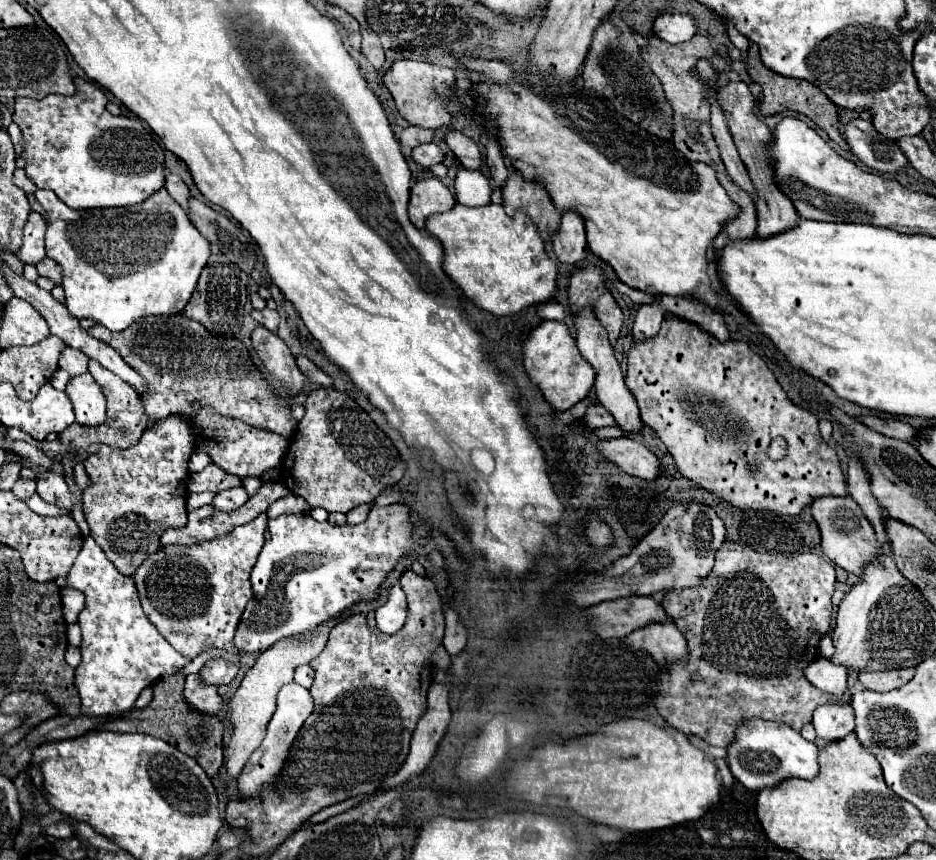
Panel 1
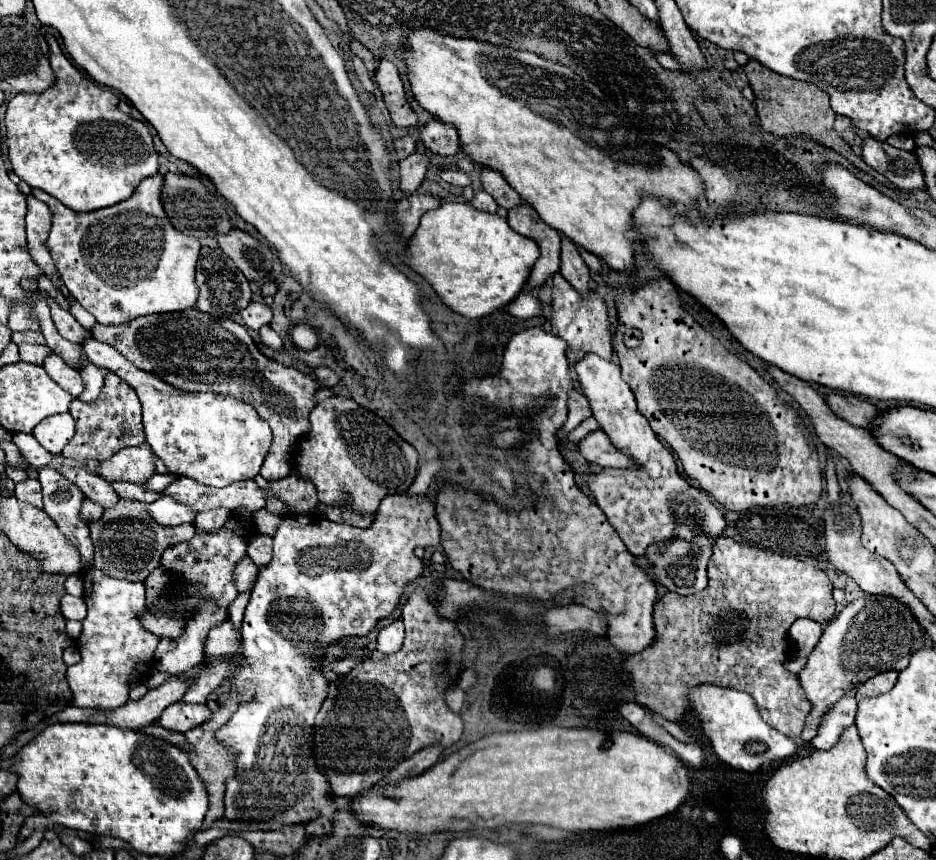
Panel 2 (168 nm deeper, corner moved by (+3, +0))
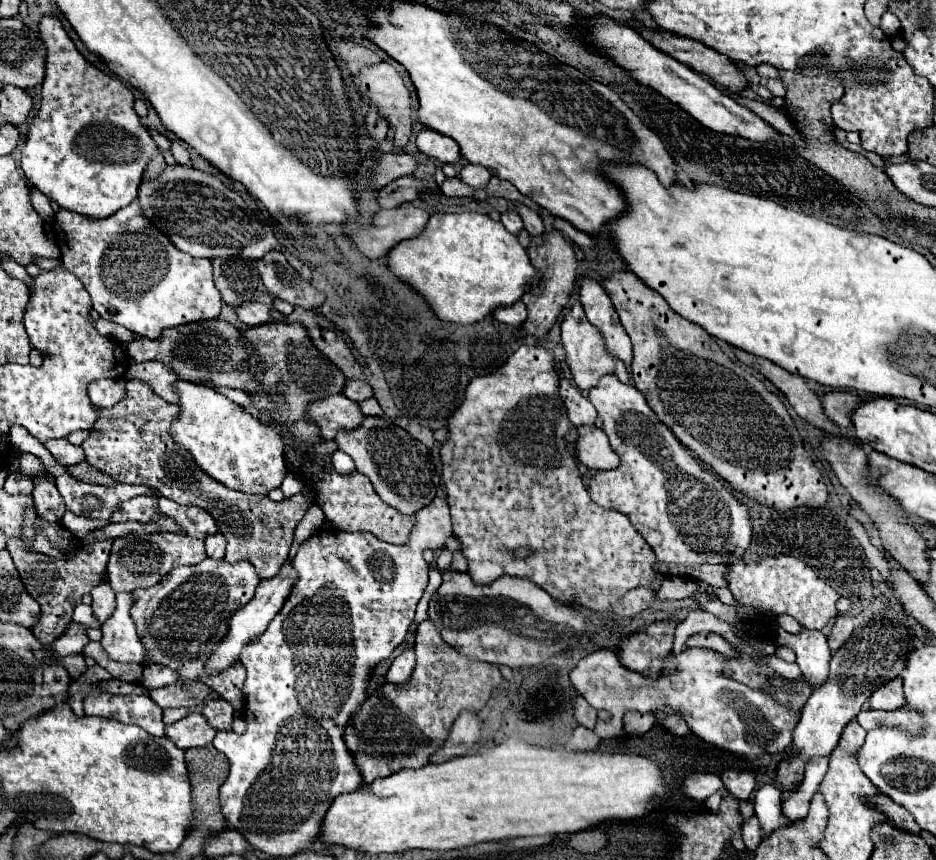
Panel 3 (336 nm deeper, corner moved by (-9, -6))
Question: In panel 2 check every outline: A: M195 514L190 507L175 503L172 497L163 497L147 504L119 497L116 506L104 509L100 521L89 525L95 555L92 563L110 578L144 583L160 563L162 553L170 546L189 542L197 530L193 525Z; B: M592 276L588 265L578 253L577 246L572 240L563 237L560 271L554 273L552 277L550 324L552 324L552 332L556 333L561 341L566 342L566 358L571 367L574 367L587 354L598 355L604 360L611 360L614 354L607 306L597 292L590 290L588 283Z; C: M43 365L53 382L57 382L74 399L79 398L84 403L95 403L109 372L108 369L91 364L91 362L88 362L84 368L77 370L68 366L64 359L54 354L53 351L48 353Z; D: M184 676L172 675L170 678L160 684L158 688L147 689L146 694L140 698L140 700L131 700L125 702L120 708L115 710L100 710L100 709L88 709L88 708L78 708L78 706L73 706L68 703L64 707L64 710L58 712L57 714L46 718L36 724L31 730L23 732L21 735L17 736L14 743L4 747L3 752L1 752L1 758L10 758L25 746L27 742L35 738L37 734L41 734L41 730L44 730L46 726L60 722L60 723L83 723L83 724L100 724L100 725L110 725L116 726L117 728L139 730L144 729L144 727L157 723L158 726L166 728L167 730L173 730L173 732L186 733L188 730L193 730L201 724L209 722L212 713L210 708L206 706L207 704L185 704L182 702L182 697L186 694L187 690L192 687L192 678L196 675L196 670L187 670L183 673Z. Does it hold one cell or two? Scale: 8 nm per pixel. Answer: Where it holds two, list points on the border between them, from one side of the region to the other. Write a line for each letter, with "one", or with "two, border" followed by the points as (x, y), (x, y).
A: two, border (147, 504), (145, 508), (147, 513), (161, 525), (173, 526), (180, 523), (192, 523)
B: two, border (559, 272), (581, 293), (586, 294), (590, 290)
C: two, border (80, 370), (84, 391), (79, 397)
D: two, border (181, 701), (178, 700), (169, 705), (157, 717), (157, 722)

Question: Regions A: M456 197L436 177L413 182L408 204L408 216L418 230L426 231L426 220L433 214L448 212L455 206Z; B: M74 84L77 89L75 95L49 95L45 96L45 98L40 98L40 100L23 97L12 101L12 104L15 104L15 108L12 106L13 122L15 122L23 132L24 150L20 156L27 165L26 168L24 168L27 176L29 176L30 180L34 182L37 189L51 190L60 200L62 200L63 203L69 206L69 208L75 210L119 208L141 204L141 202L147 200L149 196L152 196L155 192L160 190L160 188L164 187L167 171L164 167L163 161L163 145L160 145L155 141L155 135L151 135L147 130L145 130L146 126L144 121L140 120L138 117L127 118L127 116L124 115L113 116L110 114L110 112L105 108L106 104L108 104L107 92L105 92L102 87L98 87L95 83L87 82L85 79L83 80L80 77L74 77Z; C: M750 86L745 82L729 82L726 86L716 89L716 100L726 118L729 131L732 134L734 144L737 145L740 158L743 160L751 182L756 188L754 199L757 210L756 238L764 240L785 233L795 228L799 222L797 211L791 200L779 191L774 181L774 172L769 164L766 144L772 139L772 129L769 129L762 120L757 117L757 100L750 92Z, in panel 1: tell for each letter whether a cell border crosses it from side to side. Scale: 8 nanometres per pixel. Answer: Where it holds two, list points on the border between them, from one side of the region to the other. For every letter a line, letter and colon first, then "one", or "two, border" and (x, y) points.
A: one
B: one
C: one

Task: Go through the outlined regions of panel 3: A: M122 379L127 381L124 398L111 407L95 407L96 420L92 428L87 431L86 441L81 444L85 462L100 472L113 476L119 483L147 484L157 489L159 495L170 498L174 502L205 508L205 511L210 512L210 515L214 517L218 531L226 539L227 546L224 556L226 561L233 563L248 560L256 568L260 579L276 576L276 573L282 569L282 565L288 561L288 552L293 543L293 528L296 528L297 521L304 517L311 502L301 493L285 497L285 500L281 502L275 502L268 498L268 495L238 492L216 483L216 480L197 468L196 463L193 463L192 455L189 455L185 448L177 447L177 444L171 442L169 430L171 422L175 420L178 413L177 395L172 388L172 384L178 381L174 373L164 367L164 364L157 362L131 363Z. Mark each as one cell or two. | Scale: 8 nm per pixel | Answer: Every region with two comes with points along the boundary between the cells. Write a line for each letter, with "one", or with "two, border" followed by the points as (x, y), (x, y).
A: two, border (126, 380), (139, 380), (145, 383), (157, 395), (176, 405)

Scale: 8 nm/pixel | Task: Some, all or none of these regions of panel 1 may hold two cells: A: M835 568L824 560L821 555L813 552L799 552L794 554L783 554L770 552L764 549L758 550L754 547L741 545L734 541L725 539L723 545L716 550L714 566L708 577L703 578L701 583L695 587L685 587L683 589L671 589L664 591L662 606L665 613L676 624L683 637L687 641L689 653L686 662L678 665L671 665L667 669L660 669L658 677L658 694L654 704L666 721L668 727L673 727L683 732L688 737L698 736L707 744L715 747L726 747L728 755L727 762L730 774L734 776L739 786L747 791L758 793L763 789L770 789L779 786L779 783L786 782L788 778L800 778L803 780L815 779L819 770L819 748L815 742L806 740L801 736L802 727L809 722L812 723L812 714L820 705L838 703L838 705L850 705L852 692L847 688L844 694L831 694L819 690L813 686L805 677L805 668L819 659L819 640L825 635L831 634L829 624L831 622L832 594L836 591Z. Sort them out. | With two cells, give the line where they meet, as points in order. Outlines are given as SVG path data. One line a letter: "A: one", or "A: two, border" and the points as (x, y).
A: two, border (799, 732), (785, 723), (753, 717), (736, 728), (734, 739), (726, 747)

